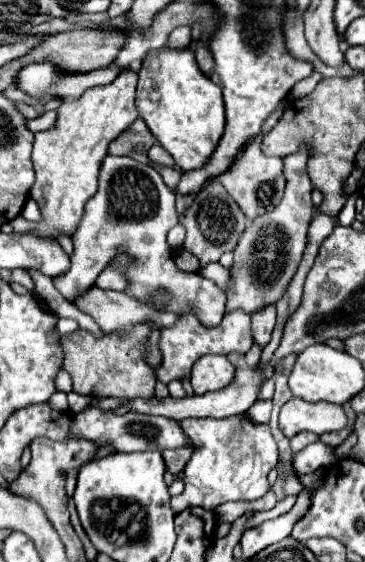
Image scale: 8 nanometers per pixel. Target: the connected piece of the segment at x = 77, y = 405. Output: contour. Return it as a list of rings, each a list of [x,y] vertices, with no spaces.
[[[70,392],[67,394],[69,409],[71,411],[75,411],[76,413],[84,410],[91,400],[93,399],[92,396],[83,396],[77,394],[75,392]]]

